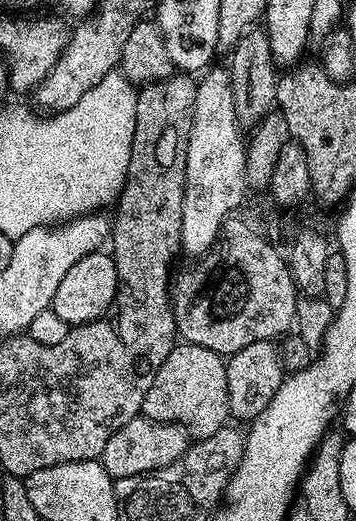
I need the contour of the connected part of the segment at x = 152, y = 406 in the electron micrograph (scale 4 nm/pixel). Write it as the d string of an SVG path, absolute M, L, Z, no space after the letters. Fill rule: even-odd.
M181 341L170 356L166 356L166 364L158 368L158 376L154 376L150 392L146 392L142 414L155 422L174 422L183 426L192 440L214 436L218 428L230 422L225 359L210 348Z

